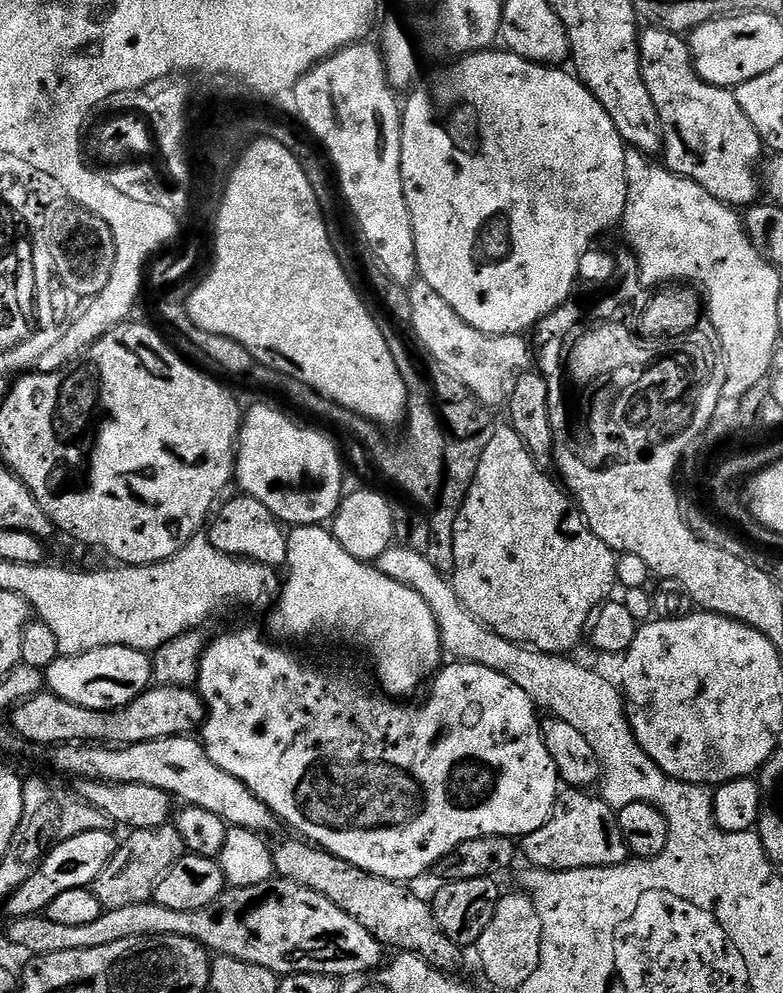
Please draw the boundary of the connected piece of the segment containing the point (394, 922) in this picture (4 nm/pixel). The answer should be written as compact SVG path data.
M295 839L284 840L271 849L277 877L292 880L330 898L334 906L346 910L350 918L366 926L366 930L370 930L372 937L385 949L413 952L441 970L452 970L459 962L461 949L442 930L442 926L438 926L431 903L427 899L415 896L408 889L411 887L403 883L364 872L358 866L338 858L333 852L326 852L303 839Z

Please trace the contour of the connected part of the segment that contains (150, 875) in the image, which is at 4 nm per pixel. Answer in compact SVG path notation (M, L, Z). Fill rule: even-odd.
M172 824L150 830L133 829L127 836L129 837L125 841L122 840L117 845L114 858L103 868L92 887L101 907L106 910L147 903L153 897L156 881L174 861L183 857L186 850L179 832Z

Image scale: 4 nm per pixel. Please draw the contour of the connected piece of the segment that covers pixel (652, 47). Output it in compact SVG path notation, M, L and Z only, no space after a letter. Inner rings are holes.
M645 27L639 33L640 69L660 115L662 157L669 172L701 184L714 198L729 206L751 206L761 195L758 179L762 141L750 118L738 106L735 91L708 84L694 71L692 54L679 35Z

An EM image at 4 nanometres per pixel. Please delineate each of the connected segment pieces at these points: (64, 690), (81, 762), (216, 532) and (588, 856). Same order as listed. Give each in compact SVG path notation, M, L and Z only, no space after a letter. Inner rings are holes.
M102 646L77 656L60 654L46 669L46 688L74 706L99 712L115 712L148 691L153 683L149 653L126 646Z
M167 736L127 746L57 745L49 752L48 760L58 772L72 774L77 779L114 781L117 784L140 782L155 786L182 799L191 807L212 812L231 827L250 829L270 836L280 827L279 817L245 784L221 767L214 765L203 743L192 736Z
M251 494L238 496L228 501L213 515L206 535L211 544L222 553L237 558L255 560L271 568L287 565L287 535L273 514Z
M564 790L561 791L560 795L556 798L556 805L552 808L552 817L544 823L538 830L534 830L528 836L523 837L522 840L522 856L529 860L529 865L532 868L542 868L545 872L565 872L566 870L578 870L579 868L612 868L616 864L623 864L629 859L630 853L628 850L628 843L624 841L624 835L620 829L620 822L617 813L606 803L605 800L601 799L599 795L594 796L584 790Z

